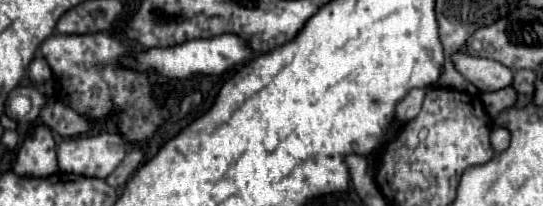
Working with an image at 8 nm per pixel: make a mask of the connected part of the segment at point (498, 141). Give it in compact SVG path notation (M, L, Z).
M501 128L501 130L493 130L493 140L491 140L491 146L495 148L495 152L503 152L509 148L509 142L511 142L511 134L509 130Z

